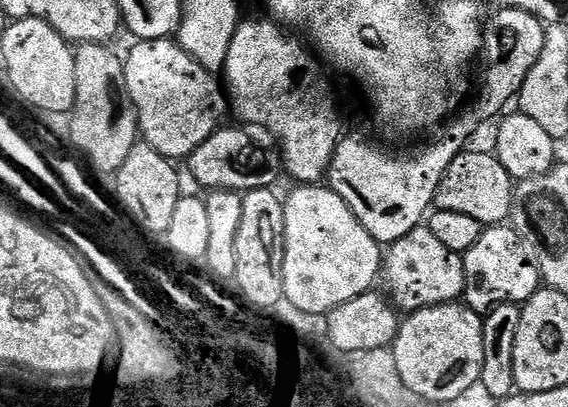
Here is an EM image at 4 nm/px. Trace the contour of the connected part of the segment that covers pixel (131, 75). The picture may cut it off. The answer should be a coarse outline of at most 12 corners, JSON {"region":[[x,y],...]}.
{"region":[[176,39],[139,40],[123,87],[140,139],[184,161],[223,88]]}

